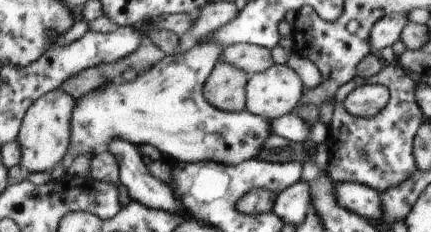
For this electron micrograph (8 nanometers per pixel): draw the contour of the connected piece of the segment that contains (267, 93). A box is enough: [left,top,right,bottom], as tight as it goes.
[244,64,303,121]

